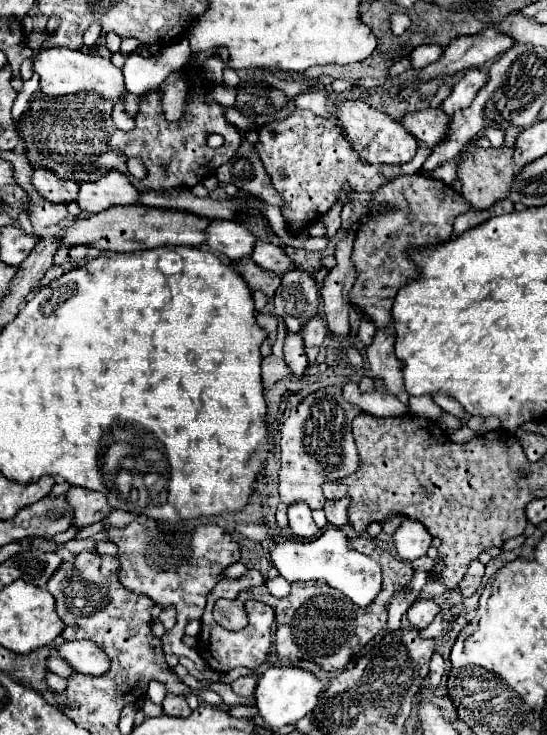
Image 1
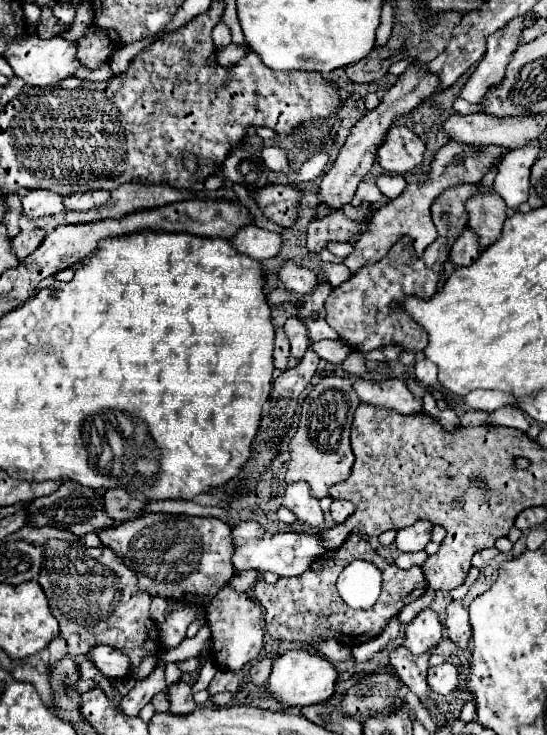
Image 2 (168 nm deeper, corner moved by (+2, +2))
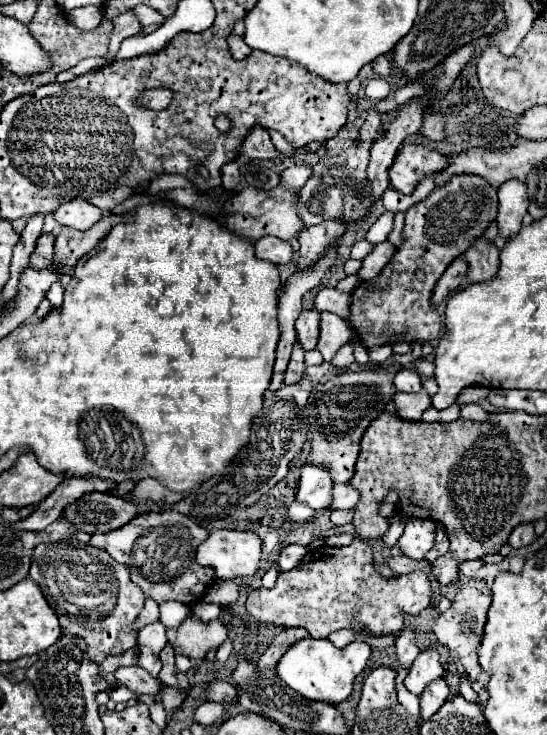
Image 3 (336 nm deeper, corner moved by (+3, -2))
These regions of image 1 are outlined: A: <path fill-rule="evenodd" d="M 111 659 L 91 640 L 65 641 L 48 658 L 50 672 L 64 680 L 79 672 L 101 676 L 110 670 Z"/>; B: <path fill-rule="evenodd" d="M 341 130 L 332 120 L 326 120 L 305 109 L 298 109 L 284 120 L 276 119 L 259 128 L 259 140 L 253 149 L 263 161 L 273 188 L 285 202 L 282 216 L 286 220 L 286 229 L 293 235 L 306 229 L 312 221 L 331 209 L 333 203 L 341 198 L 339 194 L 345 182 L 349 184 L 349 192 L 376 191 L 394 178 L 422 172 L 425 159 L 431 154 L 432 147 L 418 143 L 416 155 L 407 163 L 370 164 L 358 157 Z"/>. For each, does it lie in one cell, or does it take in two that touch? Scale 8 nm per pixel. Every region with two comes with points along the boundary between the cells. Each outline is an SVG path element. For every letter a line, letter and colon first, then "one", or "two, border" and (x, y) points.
A: two, border (54, 651), (65, 660), (75, 670)
B: one

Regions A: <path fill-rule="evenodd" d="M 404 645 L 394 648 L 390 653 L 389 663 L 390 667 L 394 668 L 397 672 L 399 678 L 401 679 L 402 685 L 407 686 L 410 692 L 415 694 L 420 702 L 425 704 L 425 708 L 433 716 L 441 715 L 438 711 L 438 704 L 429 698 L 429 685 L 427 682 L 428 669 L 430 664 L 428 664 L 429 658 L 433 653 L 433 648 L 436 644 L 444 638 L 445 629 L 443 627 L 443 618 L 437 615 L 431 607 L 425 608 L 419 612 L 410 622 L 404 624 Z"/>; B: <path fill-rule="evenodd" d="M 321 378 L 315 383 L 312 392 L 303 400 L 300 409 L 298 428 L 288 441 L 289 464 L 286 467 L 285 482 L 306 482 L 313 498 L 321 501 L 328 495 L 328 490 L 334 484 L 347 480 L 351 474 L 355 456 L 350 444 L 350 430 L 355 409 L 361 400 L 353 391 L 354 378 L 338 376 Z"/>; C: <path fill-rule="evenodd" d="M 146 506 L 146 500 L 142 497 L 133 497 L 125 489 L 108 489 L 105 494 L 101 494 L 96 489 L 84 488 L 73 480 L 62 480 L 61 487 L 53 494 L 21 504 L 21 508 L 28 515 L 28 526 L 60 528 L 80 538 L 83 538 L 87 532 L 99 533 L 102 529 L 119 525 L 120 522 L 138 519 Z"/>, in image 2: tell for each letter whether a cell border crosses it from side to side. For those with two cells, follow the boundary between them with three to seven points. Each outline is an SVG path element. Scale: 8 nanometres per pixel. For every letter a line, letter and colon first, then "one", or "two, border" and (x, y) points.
A: two, border (404, 646), (414, 654), (421, 654), (428, 649), (432, 650)
B: one
C: two, border (103, 494), (103, 510), (115, 523)

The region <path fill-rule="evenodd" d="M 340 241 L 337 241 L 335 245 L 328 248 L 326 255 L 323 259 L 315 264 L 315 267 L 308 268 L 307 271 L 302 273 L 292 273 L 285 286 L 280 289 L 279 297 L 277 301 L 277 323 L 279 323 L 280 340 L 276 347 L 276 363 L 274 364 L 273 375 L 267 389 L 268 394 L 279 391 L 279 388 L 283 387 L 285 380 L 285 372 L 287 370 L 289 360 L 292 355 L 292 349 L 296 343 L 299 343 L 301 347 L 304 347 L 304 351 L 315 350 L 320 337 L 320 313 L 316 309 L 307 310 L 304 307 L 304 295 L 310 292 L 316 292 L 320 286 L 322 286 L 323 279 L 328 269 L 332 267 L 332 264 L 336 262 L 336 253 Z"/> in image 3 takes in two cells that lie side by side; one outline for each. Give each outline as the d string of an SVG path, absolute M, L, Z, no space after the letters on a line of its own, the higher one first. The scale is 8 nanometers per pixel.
M337 241L335 245L328 248L326 255L324 255L323 259L320 259L320 261L315 264L315 267L308 268L307 271L302 273L292 273L285 282L285 286L279 291L277 301L277 323L279 323L280 340L276 347L276 363L274 364L274 373L269 384L269 388L267 389L268 394L279 391L279 388L284 385L285 372L292 355L292 349L297 343L295 322L296 319L300 317L300 313L305 309L303 302L304 295L307 295L310 292L316 292L316 290L322 286L326 272L328 272L328 269L330 269L332 264L336 262L336 253L338 251L339 244L340 241Z
M304 309L296 319L295 328L297 343L304 347L304 351L315 350L320 337L320 313L316 309Z

